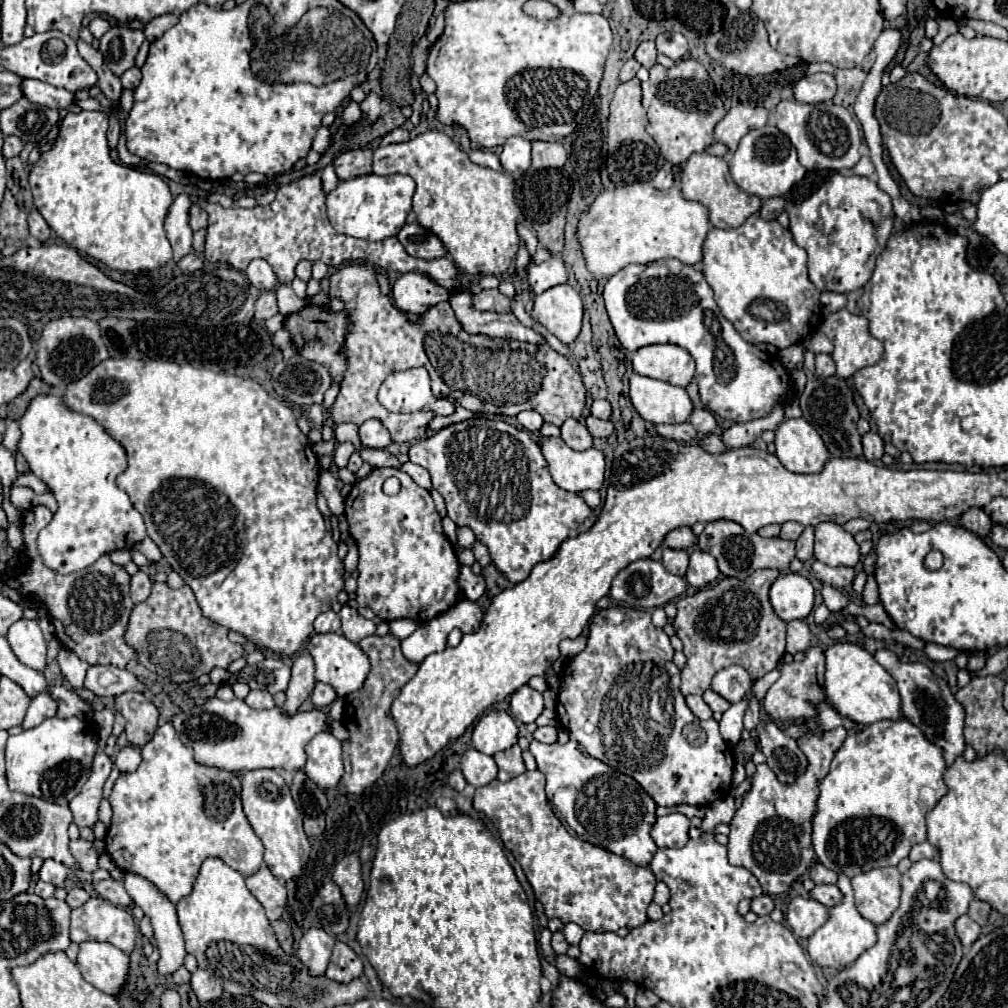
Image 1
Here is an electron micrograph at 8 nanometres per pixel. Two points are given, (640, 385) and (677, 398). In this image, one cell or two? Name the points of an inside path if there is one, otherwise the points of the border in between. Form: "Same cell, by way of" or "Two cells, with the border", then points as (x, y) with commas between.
Same cell, by way of (657, 400)

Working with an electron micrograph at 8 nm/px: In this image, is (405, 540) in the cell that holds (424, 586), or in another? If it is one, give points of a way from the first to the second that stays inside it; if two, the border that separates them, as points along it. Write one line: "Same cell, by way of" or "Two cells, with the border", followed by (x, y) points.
Same cell, by way of (421, 580)

